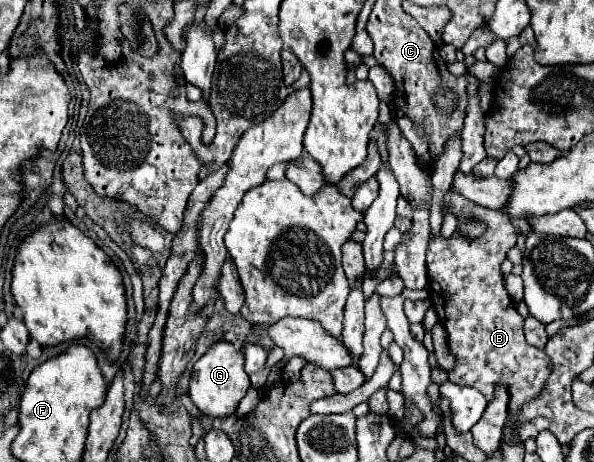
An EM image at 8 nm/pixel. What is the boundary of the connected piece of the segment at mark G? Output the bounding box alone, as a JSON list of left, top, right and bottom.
[188,342,250,418]

